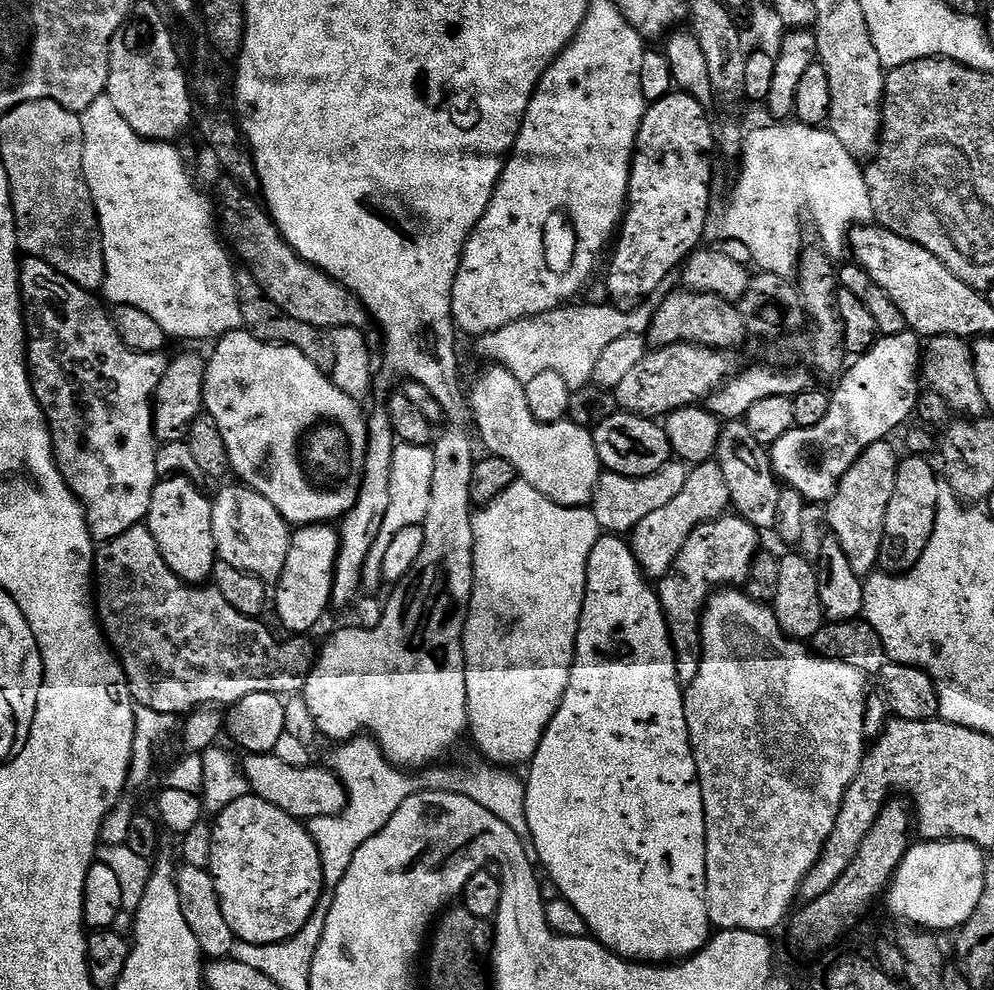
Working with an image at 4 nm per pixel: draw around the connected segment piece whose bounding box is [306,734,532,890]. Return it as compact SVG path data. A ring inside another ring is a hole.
M361 734L355 740L346 740L335 745L332 752L331 771L336 773L338 779L344 783L344 789L348 791L348 804L337 816L319 816L307 821L308 833L314 838L318 846L318 854L322 858L322 874L324 875L325 889L334 890L344 880L346 870L350 870L350 862L354 862L354 854L364 842L369 842L391 820L391 816L398 813L399 808L412 795L418 792L453 792L455 795L464 795L466 798L478 802L485 810L498 818L500 823L509 832L517 836L517 841L531 841L530 826L526 822L526 790L525 781L515 776L515 771L505 770L500 766L489 766L480 762L477 768L440 768L444 766L429 766L419 774L396 767L391 760L387 760L384 751L379 744L367 734Z

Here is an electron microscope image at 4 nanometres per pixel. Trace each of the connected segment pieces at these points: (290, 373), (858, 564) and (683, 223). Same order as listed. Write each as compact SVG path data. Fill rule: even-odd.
M247 330L225 332L219 340L215 341L213 348L216 349L213 350L212 357L209 355L206 360L208 369L204 379L204 406L207 415L212 416L214 422L218 422L218 430L222 430L222 438L226 441L226 450L230 454L232 472L235 475L240 475L241 477L237 477L247 487L262 494L262 498L274 502L278 514L282 514L282 518L288 521L289 525L327 525L329 522L335 522L336 519L339 521L347 516L348 511L356 505L356 499L360 493L360 483L364 481L363 470L368 449L368 416L356 405L359 404L357 399L338 390L331 375L318 370L318 366L314 366L314 362L310 362L310 358L306 358L298 350L287 348L284 344L267 344L254 338L252 333Z
M881 442L867 448L854 462L854 466L846 470L838 490L826 504L831 535L838 538L846 558L850 558L850 567L854 574L862 578L867 578L877 571L886 510L890 506L890 498L894 498L898 455L896 456L890 445L891 443Z
M673 90L671 91L667 96L664 96L660 101L654 101L652 103L649 103L647 105L644 117L642 118L642 126L638 130L638 138L636 139L636 150L632 157L632 173L628 176L628 199L626 201L626 207L622 213L622 227L619 229L618 232L618 239L615 241L616 244L616 253L612 256L612 265L608 268L608 276L606 276L606 283L609 288L609 294L611 296L611 303L613 305L616 305L617 308L623 308L623 309L633 309L637 305L643 303L645 299L648 298L648 296L655 292L655 290L658 289L658 286L661 285L662 280L666 278L668 274L671 272L677 271L687 261L688 257L692 255L693 252L697 251L701 247L702 241L700 239L704 236L704 227L708 224L708 203L712 200L712 152L714 156L714 149L717 147L718 140L717 137L714 135L714 128L712 132L712 124L710 121L708 121L708 116L706 113L705 105L698 103L698 101L695 100L693 96L690 94L686 94L685 92L681 92L679 90Z

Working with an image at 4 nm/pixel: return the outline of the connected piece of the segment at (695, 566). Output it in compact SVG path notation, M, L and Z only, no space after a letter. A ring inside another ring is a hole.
M738 514L719 516L692 531L690 538L686 538L686 546L682 546L668 573L659 580L660 605L672 639L676 673L681 685L690 685L694 678L698 678L704 653L700 625L712 593L721 586L744 586L747 583L751 564L762 548L760 536L761 533L755 526Z

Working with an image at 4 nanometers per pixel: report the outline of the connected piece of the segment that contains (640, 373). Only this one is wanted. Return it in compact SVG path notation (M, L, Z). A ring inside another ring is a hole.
M671 344L665 348L656 348L649 351L648 355L634 366L634 371L629 374L614 390L617 405L623 411L635 416L649 418L666 418L680 408L691 408L707 401L716 389L721 388L724 381L737 371L738 365L731 360L729 353L715 348L701 348L698 344Z

